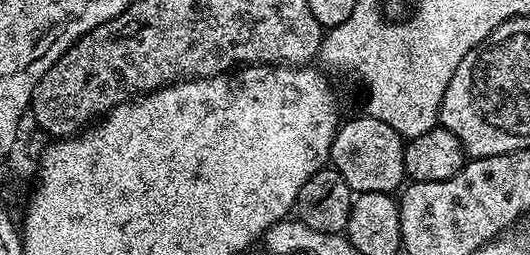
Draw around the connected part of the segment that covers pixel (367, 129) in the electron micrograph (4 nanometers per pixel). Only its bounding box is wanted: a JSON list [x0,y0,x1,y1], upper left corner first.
[329,115,406,193]

